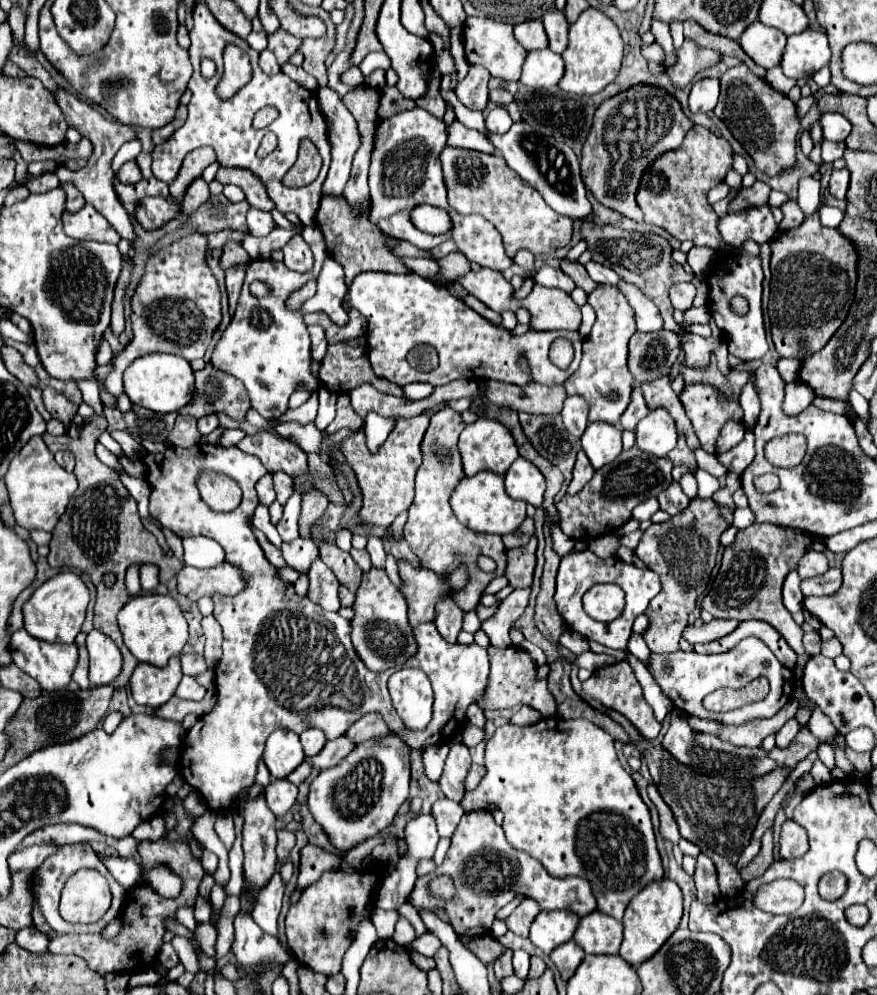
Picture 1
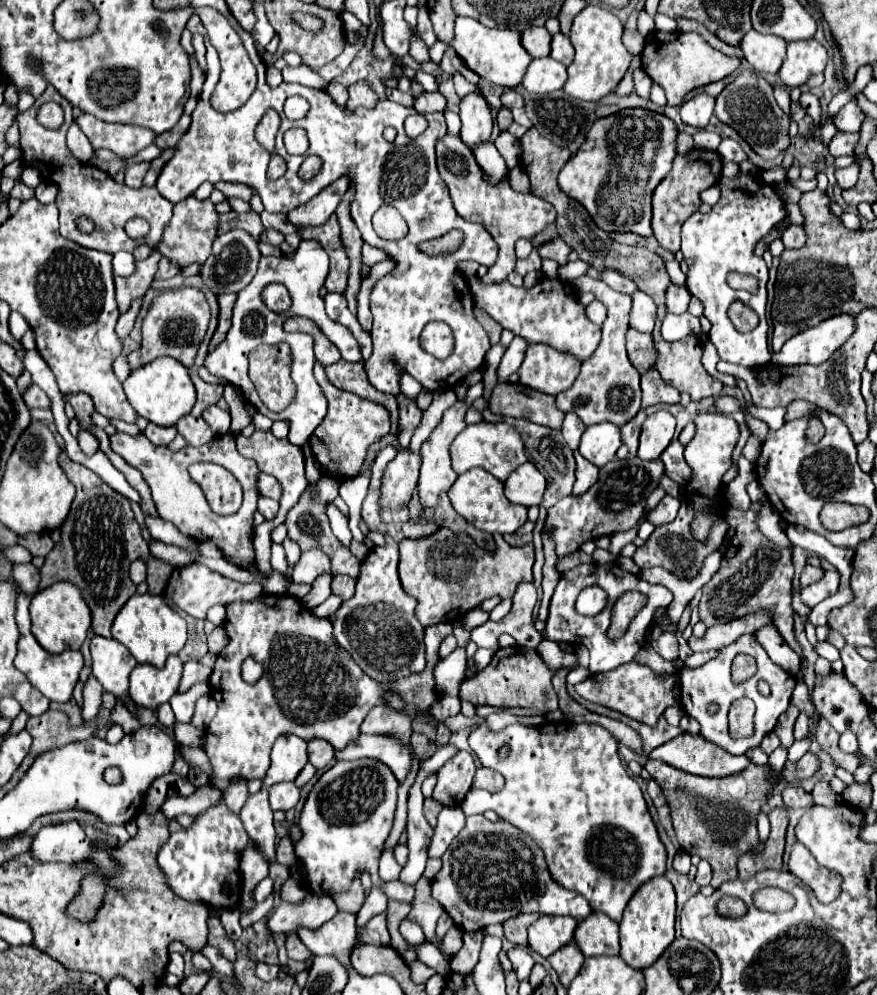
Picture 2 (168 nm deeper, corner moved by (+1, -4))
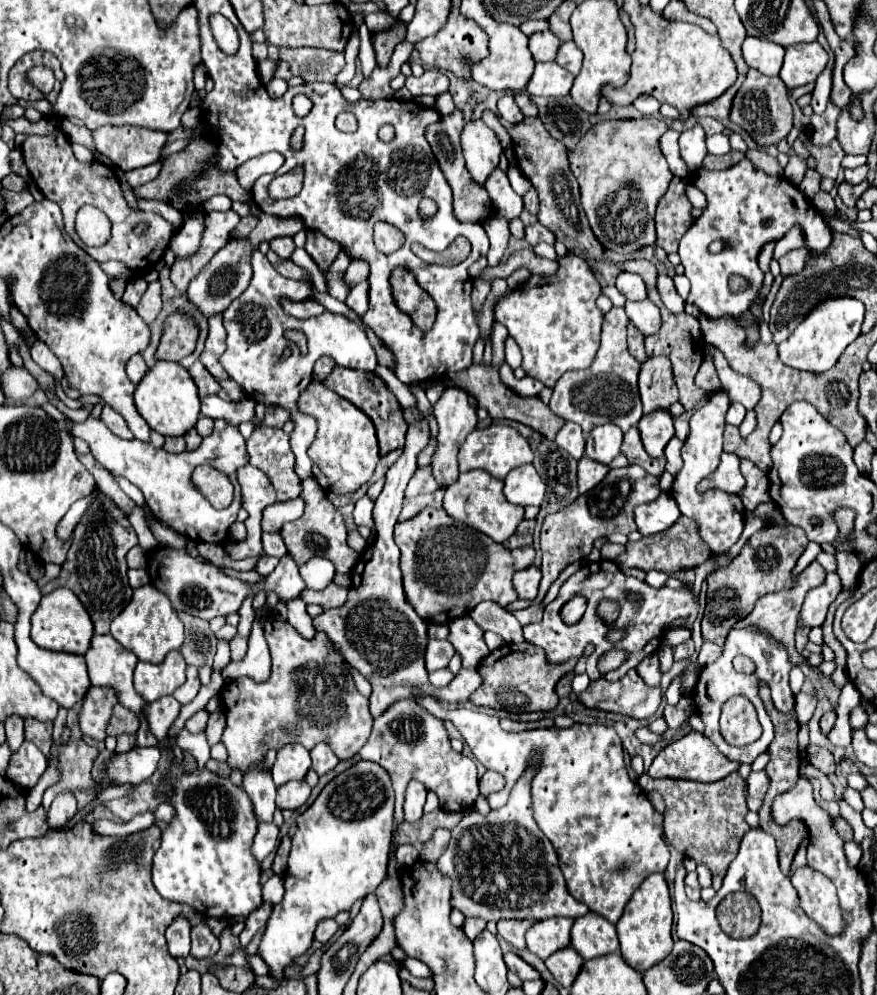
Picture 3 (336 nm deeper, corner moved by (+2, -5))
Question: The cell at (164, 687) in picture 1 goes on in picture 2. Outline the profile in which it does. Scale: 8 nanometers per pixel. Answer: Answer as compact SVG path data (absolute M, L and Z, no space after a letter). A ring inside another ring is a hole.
M170 655L164 669L156 669L154 665L136 665L130 673L130 697L138 707L158 709L158 705L170 701L170 697L178 691L182 675L182 661L178 655Z

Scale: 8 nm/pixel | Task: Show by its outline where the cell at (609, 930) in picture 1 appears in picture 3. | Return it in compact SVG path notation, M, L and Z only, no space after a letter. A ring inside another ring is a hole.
M589 912L575 920L571 928L571 946L585 958L599 958L619 950L619 940L615 924L607 922L603 916Z

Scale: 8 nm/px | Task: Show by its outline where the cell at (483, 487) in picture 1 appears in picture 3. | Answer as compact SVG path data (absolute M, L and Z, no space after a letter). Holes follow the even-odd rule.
M469 470L459 474L459 478L445 490L443 508L451 518L487 534L495 542L505 542L523 520L523 508L509 504L503 494L503 482L485 470Z

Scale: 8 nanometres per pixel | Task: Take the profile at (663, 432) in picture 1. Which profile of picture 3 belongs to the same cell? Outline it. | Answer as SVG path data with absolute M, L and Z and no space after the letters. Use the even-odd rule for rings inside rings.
M655 410L651 414L645 414L637 426L647 454L653 458L663 456L667 442L675 436L671 414L667 410Z

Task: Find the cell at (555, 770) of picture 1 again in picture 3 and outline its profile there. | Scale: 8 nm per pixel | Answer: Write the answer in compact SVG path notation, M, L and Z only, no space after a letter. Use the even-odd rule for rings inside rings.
M467 708L451 710L449 720L455 724L467 746L473 750L473 756L487 770L495 770L505 778L505 788L501 792L487 796L493 810L507 804L511 788L515 786L517 778L525 772L531 750L539 748L541 752L545 752L545 762L539 768L531 790L535 820L543 834L555 846L569 894L575 900L583 902L591 912L617 924L625 904L629 902L631 894L641 886L641 882L653 872L665 872L669 862L669 848L663 840L663 816L657 810L653 810L647 794L629 778L623 762L623 746L617 732L609 726L599 724L575 724L571 728L553 726L529 732L505 732L499 726L497 716L487 716ZM619 866L625 866L625 872L617 872Z

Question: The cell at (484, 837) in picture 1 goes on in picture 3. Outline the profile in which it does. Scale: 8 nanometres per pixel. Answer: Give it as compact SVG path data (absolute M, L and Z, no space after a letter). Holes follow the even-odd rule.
M537 752L531 754L531 760L527 764L527 770L517 780L517 784L511 790L509 802L499 808L491 810L487 816L481 816L479 812L469 812L453 830L451 830L451 842L445 850L445 854L437 860L437 868L447 874L453 880L453 896L451 904L453 908L461 910L465 916L479 916L487 922L501 920L501 918L533 918L544 920L551 917L567 917L576 919L589 912L589 908L581 902L577 902L565 886L565 878L559 870L559 858L547 836L539 830L533 810L531 810L531 782L535 778L535 772L541 764L541 756Z

